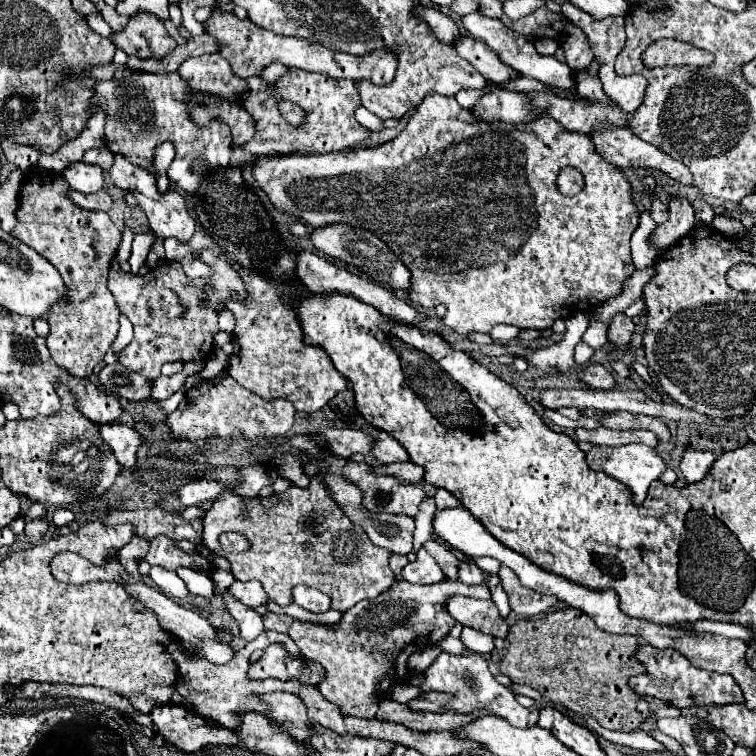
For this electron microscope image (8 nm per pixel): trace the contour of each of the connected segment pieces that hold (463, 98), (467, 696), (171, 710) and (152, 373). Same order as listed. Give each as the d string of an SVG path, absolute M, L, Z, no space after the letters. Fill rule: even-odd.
M465 88L465 90L459 90L459 92L455 94L455 100L457 100L463 108L469 108L469 110L471 110L483 96L485 96L485 88L481 88L481 90Z
M441 652L433 660L433 664L423 672L423 676L425 676L425 680L419 686L421 692L431 692L433 690L433 692L443 692L443 694L453 696L453 698L449 698L445 702L441 712L473 714L477 710L489 710L495 716L501 716L501 718L509 720L517 728L525 728L527 726L529 710L523 708L515 700L515 696L503 684L499 684L493 678L493 674L489 672L487 662L479 654L447 654L447 652Z
M167 706L153 710L153 722L159 734L183 752L195 752L209 744L241 746L237 732L223 726L209 726L199 714L185 710L185 706Z
M205 250L203 258L213 266L213 286L209 286L209 290L205 290L205 280L187 278L177 262L161 262L157 270L151 270L145 276L121 272L117 260L111 264L109 290L113 292L119 310L129 318L135 330L131 344L117 356L119 364L155 380L165 362L187 362L195 358L205 360L211 354L213 336L219 330L219 312L225 308L231 292L245 298L245 290L237 278L237 272L223 258L217 258L211 250ZM203 298L209 298L209 304L203 304Z

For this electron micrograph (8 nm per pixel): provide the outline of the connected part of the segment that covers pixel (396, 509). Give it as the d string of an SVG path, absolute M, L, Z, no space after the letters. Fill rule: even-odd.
M347 464L343 478L363 492L361 506L367 512L407 514L417 518L419 504L427 498L421 486L405 484L393 476L377 476L371 472L369 464Z

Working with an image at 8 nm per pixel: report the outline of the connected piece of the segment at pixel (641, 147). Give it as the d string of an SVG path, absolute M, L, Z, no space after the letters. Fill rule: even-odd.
M601 130L601 134L591 134L589 138L595 142L597 152L617 168L651 168L681 184L693 186L693 176L683 162L669 158L669 154L649 146L641 138L629 134L629 130Z

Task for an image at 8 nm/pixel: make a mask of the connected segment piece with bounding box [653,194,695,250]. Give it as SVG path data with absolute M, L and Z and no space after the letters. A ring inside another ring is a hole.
M679 194L669 196L667 206L669 206L669 220L653 232L653 244L659 246L661 250L667 250L673 242L689 234L695 226L693 206L685 196Z

